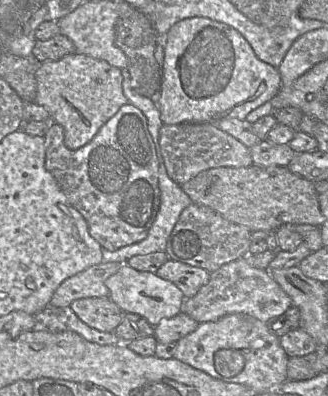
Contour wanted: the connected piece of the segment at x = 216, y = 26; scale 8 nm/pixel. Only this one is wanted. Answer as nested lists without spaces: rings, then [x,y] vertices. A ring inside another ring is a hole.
[[[192,17],[175,23],[167,33],[159,100],[163,124],[246,119],[251,111],[271,101],[281,87],[278,68],[260,60],[244,36],[227,24]]]

